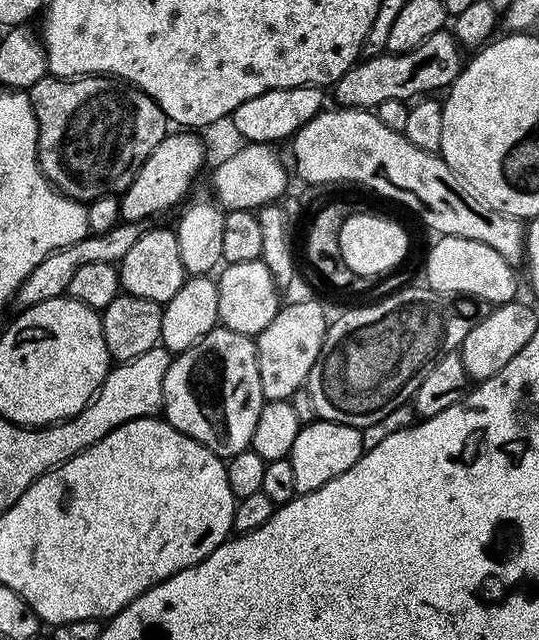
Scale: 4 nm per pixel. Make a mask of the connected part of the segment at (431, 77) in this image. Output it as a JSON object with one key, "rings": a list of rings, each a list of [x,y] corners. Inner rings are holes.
{"rings":[[[449,29],[432,34],[412,51],[401,53],[382,53],[355,63],[335,85],[335,103],[339,107],[377,109],[386,101],[409,101],[418,95],[428,94],[430,90],[447,89],[462,72],[464,58],[461,47]]]}

